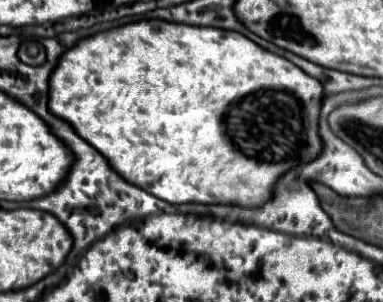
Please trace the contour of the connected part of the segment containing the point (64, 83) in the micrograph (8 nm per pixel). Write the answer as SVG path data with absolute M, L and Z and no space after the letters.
M138 20L126 26L118 26L112 30L98 32L90 38L82 38L76 42L62 58L54 74L50 74L50 112L66 120L82 140L86 140L92 148L96 148L110 164L110 168L120 174L126 182L136 184L138 188L154 194L160 200L170 204L238 204L238 206L260 206L272 196L274 182L290 168L298 164L306 164L320 154L322 142L318 136L318 110L322 100L322 84L298 66L286 62L282 56L266 52L252 40L242 34L234 34L228 30L210 30L202 26L182 26L180 22L166 20Z

